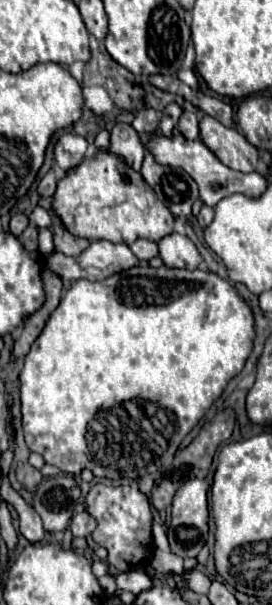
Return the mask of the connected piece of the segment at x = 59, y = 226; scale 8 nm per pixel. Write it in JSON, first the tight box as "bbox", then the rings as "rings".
{"bbox":[51,215,87,255],"rings":[[[53,215],[51,233],[53,233],[53,241],[55,241],[55,251],[57,251],[57,253],[79,255],[79,253],[87,247],[87,241],[71,235],[71,233],[65,229],[65,225],[61,223],[61,219],[59,219],[57,215]]]}

